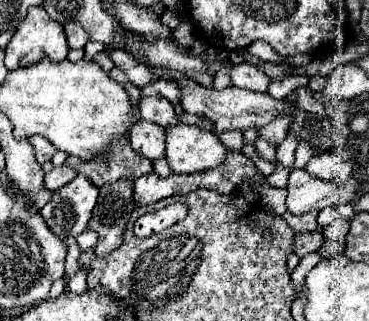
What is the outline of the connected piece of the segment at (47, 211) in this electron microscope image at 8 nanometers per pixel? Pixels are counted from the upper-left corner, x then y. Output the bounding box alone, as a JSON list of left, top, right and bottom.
[39,174,99,240]

